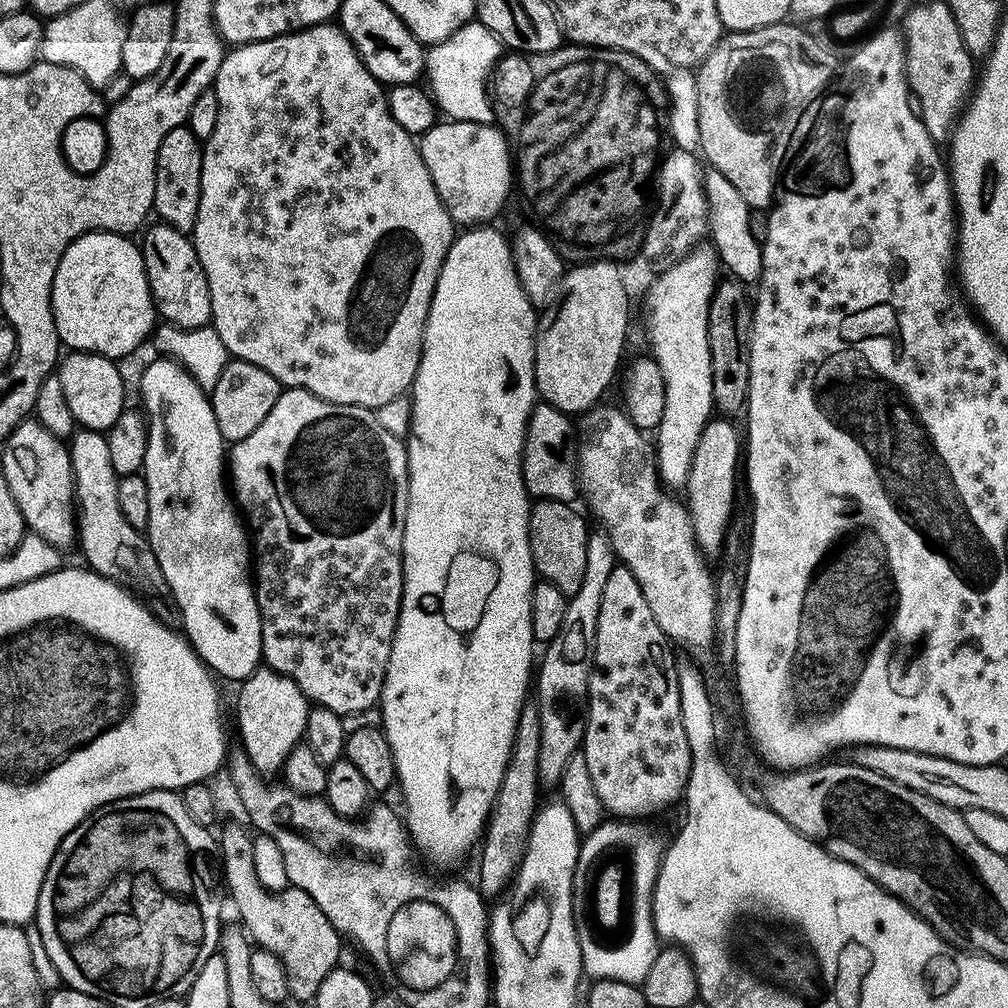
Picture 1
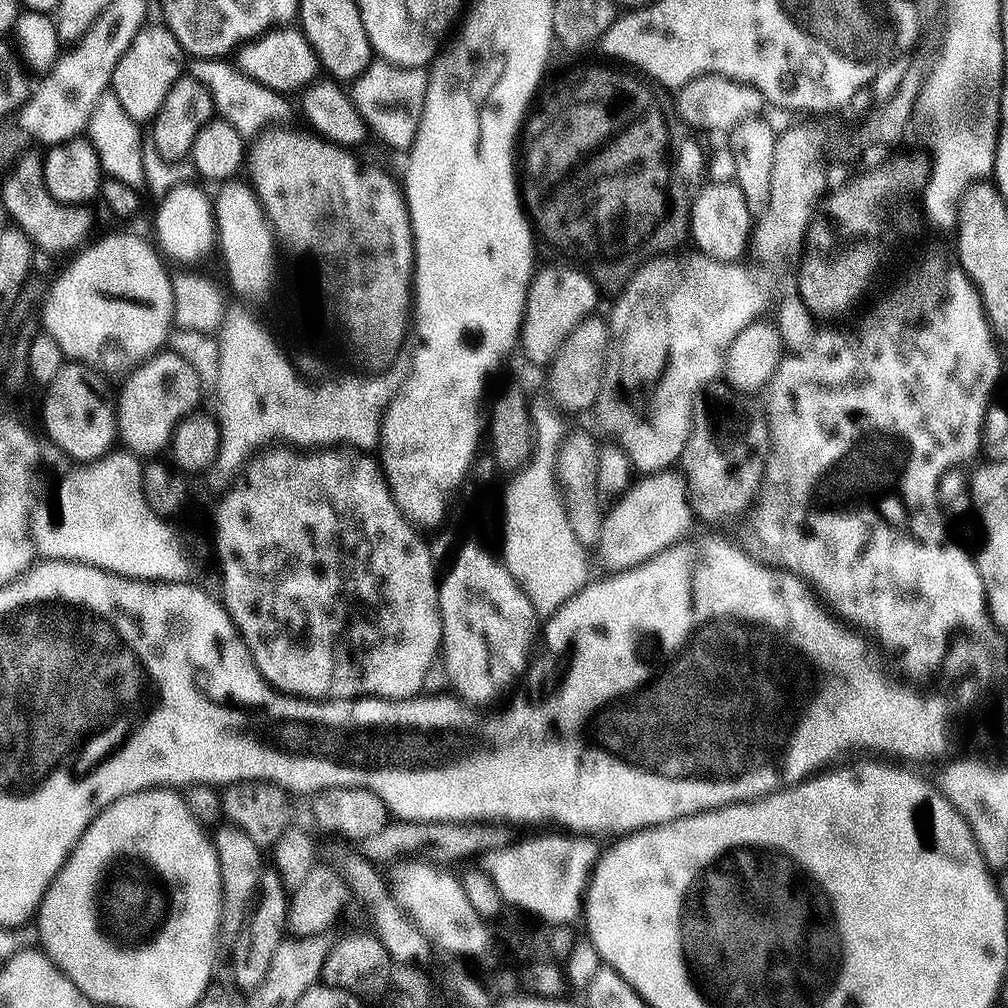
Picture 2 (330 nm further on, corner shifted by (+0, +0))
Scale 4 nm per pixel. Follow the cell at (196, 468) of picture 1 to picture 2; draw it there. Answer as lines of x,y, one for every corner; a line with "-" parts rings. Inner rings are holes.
169,346
163,352
156,352
146,358
128,377
124,388
122,432
124,436
128,435
128,440
132,443
131,451
144,458
171,457
178,430
190,418
200,414
205,399
202,374
198,374
198,366
194,366
186,354

